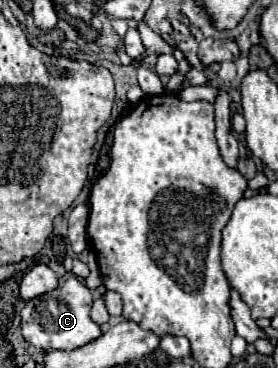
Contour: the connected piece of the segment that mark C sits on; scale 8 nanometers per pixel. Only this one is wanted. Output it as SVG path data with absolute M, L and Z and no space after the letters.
M70 277L64 285L60 285L52 293L46 293L26 303L26 307L20 313L22 315L22 337L30 345L44 349L44 351L78 349L102 335L100 327L88 317L90 307L92 307L92 295L88 287L80 283L76 277Z

